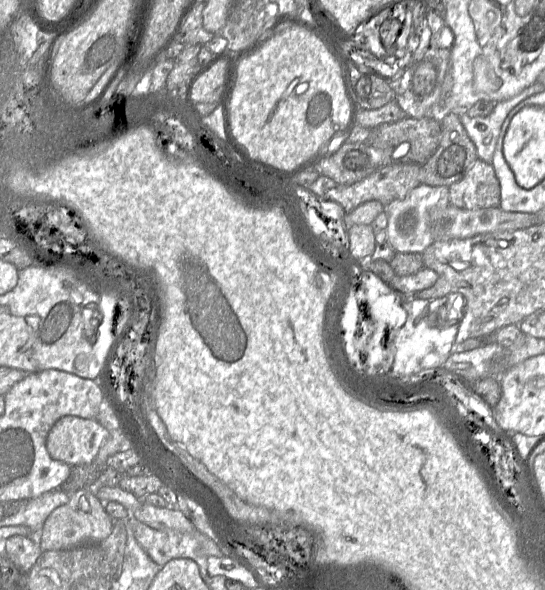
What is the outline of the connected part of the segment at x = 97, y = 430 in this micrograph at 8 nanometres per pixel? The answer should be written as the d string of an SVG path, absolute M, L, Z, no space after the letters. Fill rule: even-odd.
M64 416L50 429L46 448L49 455L69 466L92 463L109 432L96 420Z

